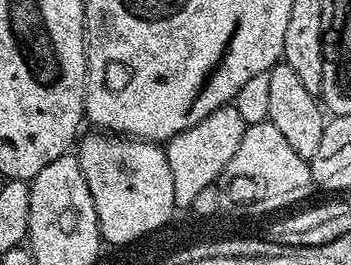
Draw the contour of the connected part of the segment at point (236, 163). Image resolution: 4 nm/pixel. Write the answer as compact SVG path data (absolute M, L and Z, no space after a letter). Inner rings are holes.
M261 121L246 126L244 139L240 139L240 147L236 147L236 155L228 159L228 167L224 167L216 184L225 204L230 204L236 212L270 213L285 205L294 205L309 195L312 190L310 162L292 151L292 146L280 131L276 131L271 121Z

